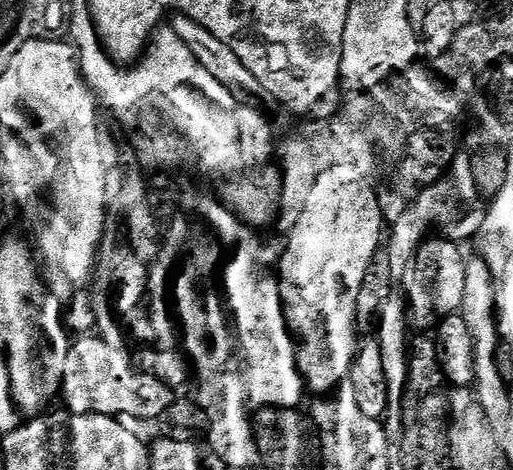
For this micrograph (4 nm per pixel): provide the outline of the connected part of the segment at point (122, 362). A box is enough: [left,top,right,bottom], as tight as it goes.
[62,337,174,418]

